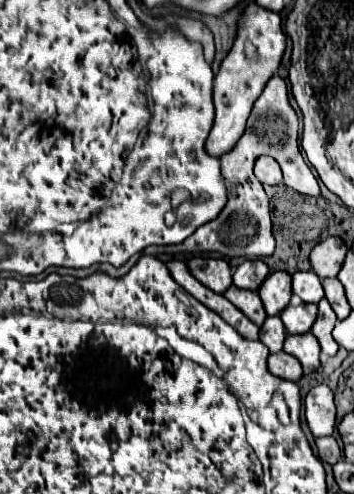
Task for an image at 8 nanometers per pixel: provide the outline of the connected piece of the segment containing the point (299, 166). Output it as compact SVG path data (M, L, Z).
M273 75L259 99L253 105L253 111L247 121L247 129L239 143L221 157L221 171L227 181L227 205L223 211L203 227L191 235L191 239L185 239L181 245L173 249L165 249L165 253L221 253L227 257L247 257L247 259L259 259L259 257L269 257L273 255L275 249L275 239L271 233L271 221L265 215L251 213L251 203L269 203L267 195L263 191L263 185L259 179L253 175L253 163L261 155L269 155L275 161L279 161L281 171L283 171L283 181L295 191L303 195L319 195L319 183L315 175L311 173L309 165L305 163L299 147L297 147L297 131L299 131L299 117L289 105L289 93L287 85L279 75Z

